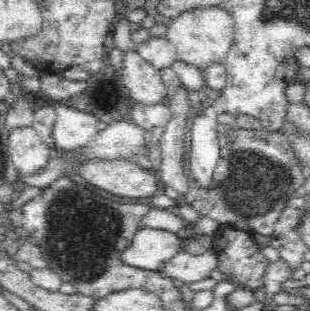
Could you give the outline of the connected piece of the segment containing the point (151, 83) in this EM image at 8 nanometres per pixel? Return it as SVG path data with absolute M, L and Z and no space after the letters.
M127 50L121 70L122 82L131 100L139 104L157 104L167 95L160 70L151 67L136 50Z

